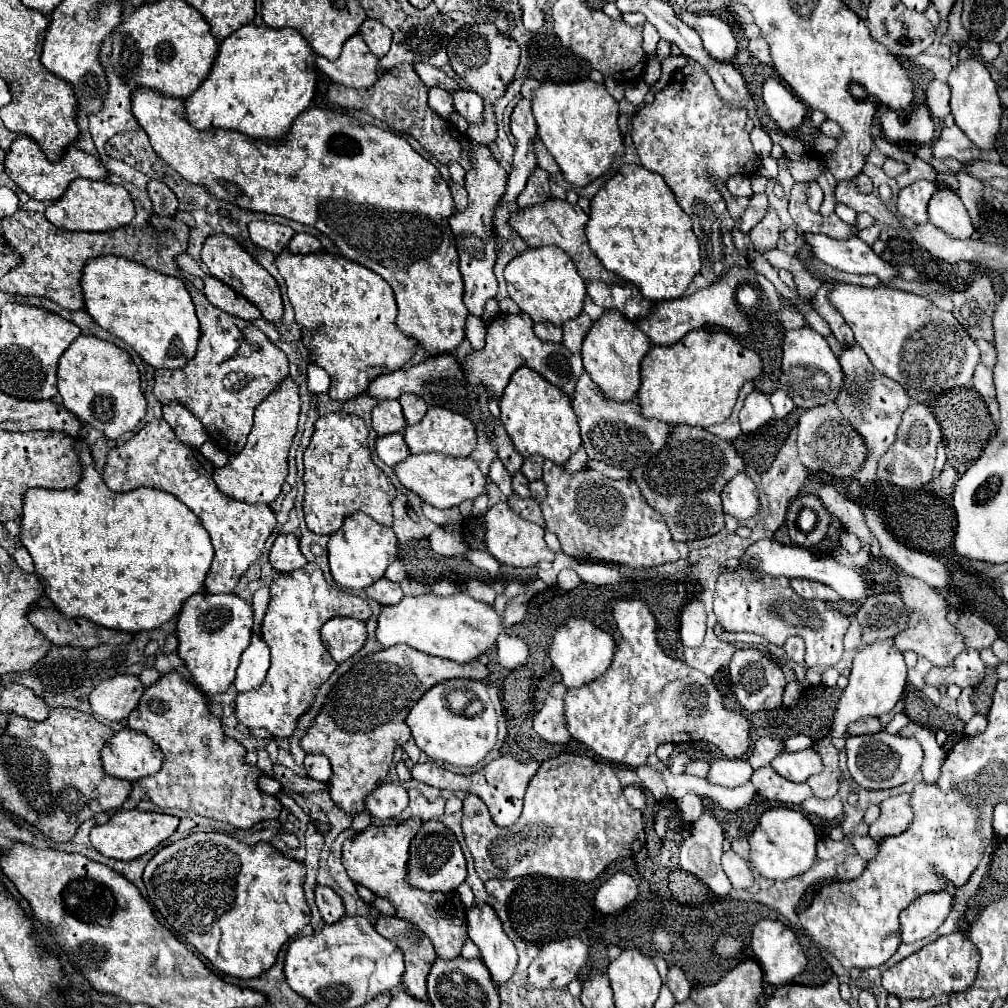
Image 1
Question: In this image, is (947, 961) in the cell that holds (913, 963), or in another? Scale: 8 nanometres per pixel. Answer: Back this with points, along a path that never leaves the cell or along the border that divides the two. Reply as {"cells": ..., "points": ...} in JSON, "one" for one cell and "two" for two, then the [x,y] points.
{"cells":"one","points":[[933,967]]}

